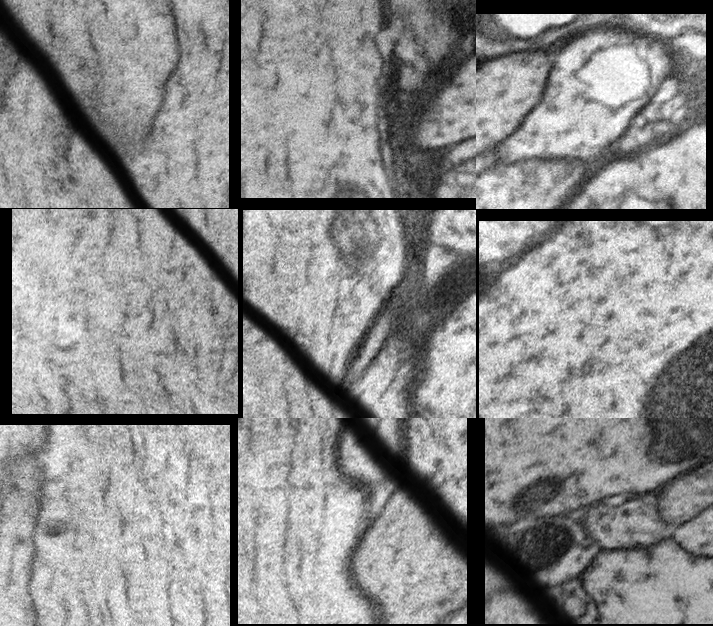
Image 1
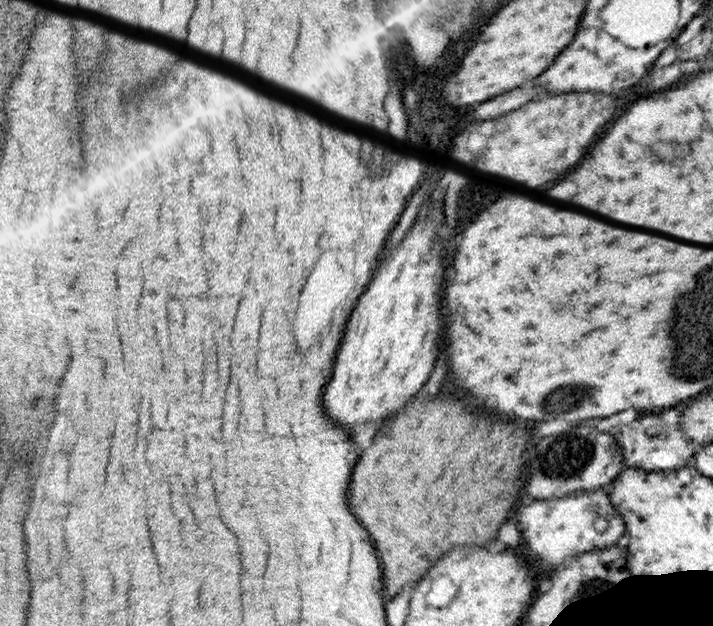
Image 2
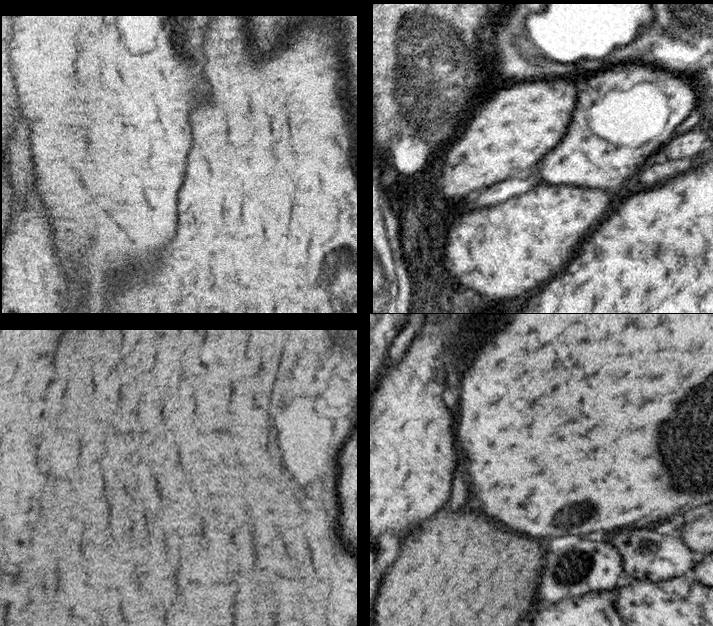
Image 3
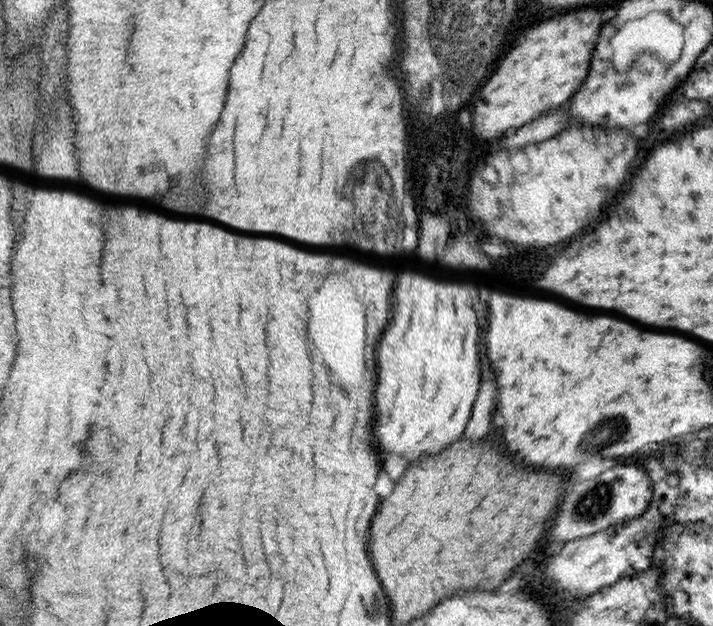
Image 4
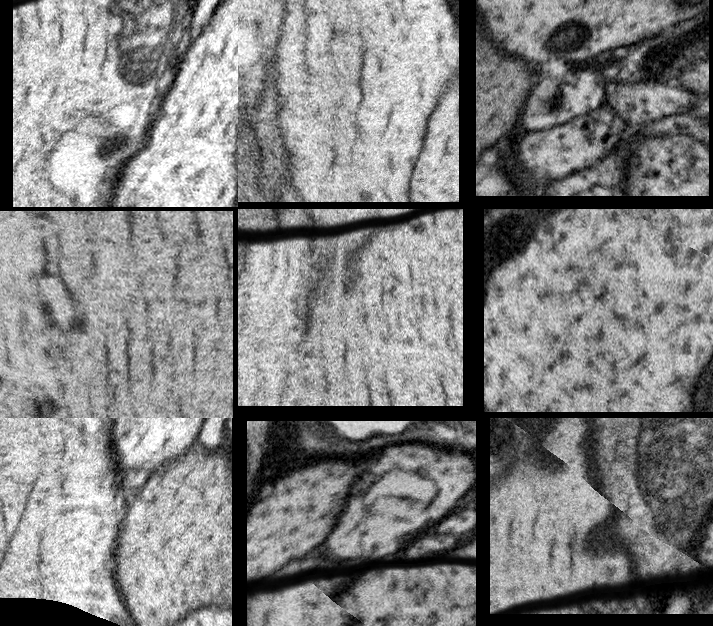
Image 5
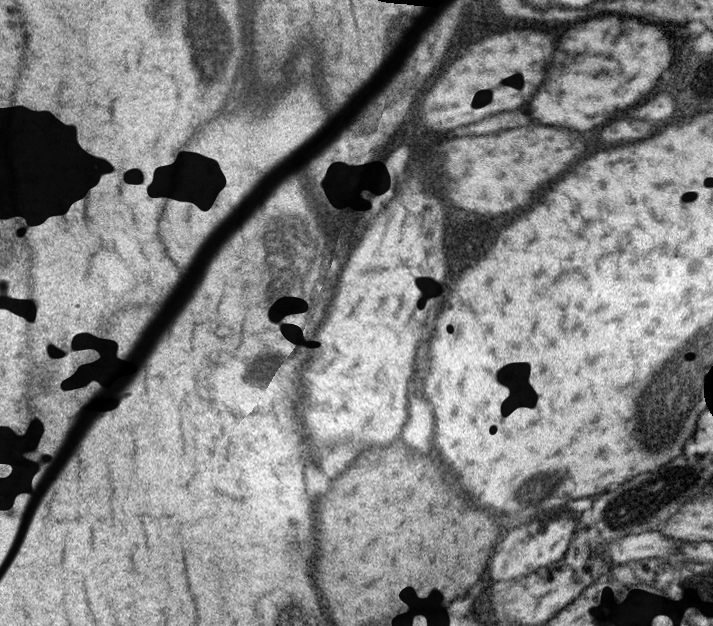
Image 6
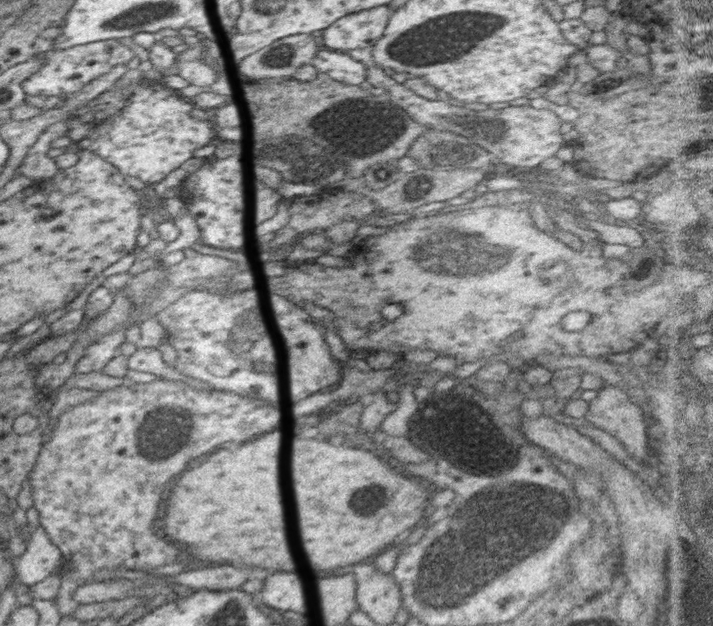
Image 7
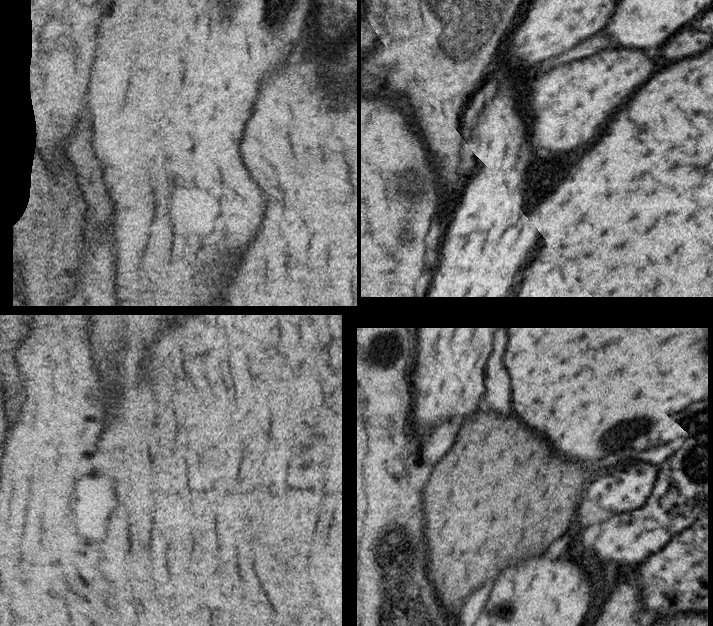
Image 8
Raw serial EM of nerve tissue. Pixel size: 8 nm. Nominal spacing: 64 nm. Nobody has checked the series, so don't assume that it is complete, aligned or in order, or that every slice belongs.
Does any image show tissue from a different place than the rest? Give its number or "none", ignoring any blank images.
7

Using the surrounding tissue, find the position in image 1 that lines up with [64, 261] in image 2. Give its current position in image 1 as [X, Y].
[69, 324]

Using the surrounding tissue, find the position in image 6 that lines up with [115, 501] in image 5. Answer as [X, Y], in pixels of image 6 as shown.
[302, 493]

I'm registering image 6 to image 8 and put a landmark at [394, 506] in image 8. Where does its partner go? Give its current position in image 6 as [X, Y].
[287, 502]

